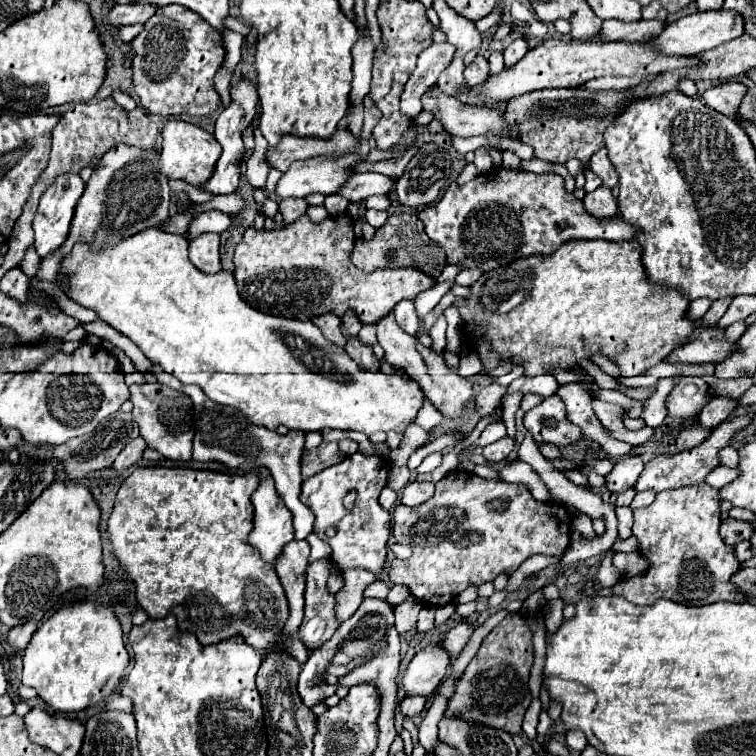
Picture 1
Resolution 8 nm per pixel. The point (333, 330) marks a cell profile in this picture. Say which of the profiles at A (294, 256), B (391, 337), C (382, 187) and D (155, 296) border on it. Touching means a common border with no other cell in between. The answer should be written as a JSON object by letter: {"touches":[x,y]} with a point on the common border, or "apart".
{"A":{"touches":[328,313]},"B":"apart","C":"apart","D":{"touches":[325,337]}}

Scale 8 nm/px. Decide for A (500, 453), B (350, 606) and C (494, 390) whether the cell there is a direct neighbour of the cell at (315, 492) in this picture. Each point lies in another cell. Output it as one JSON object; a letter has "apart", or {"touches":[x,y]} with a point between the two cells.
{"A":"apart","B":{"touches":[361,567]},"C":"apart"}

